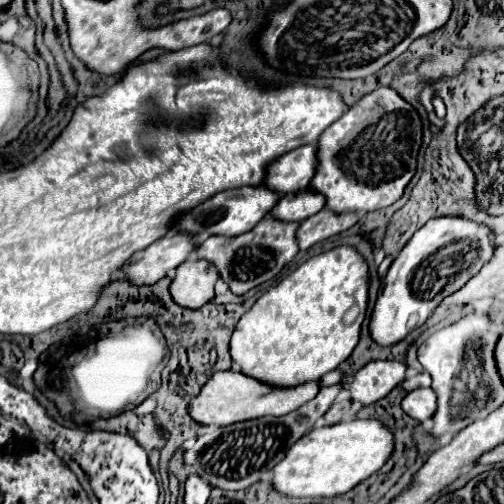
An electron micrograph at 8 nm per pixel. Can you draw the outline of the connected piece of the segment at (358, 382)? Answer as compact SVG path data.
M370 361L354 373L354 381L348 385L352 401L362 405L376 403L386 397L396 385L406 379L408 367L400 361Z

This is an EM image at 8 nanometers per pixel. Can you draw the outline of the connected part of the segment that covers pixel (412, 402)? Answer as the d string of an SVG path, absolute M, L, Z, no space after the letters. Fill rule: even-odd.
M414 389L402 401L402 409L420 423L430 421L436 413L436 407L436 393L432 389Z

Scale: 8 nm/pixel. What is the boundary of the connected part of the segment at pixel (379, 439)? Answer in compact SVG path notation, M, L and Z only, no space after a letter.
M354 419L306 433L274 467L274 489L288 497L334 497L376 473L394 451L394 435L378 419Z

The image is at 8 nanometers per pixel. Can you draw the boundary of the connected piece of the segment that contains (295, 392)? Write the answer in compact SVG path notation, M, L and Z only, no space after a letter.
M234 369L218 371L202 387L200 395L190 403L190 415L202 425L232 425L238 421L258 419L264 415L280 417L312 401L318 395L318 391L320 391L320 381L300 383L300 387L268 387L268 383L260 383L258 379L248 379L248 375L244 375L242 371Z

